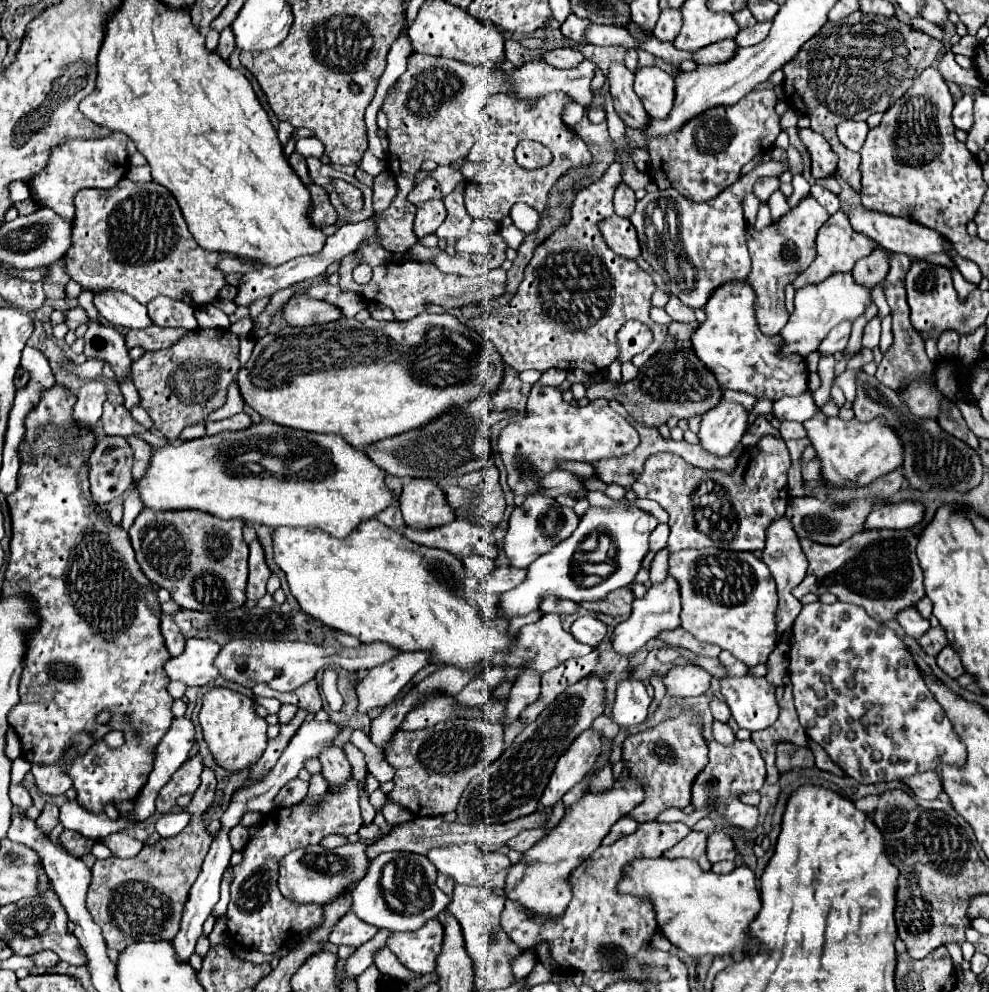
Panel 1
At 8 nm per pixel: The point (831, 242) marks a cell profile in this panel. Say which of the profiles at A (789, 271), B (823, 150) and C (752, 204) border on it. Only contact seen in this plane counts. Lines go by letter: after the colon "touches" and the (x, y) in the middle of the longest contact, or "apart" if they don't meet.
A: touches (815, 250)
B: apart
C: apart

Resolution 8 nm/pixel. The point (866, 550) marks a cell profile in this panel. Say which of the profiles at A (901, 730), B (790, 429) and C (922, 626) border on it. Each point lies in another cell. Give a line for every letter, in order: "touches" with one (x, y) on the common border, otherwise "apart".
A: touches (863, 608)
B: apart
C: touches (903, 609)

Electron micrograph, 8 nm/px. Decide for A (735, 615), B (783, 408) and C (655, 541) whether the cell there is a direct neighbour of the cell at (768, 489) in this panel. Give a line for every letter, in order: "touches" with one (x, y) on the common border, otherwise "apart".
A: touches (713, 546)
B: apart
C: touches (668, 534)

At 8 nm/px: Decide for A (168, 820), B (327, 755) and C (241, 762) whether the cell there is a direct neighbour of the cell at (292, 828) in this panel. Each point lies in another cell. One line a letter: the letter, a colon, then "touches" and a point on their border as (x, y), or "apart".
A: apart
B: touches (343, 783)
C: apart

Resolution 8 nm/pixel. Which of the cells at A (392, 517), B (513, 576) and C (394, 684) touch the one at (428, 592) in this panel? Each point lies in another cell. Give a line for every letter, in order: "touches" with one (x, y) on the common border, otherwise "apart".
A: touches (387, 525)
B: touches (487, 591)
C: touches (418, 650)

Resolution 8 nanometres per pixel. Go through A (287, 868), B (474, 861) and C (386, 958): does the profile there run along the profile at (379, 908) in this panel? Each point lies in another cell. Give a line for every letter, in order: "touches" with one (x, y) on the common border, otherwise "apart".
A: touches (361, 879)
B: touches (432, 863)
C: apart

